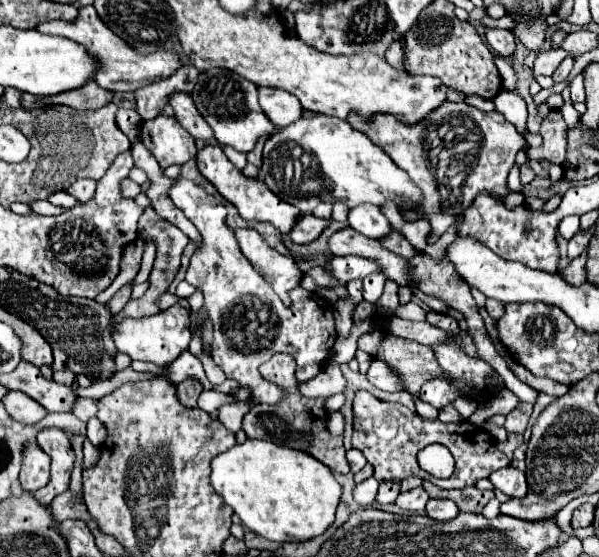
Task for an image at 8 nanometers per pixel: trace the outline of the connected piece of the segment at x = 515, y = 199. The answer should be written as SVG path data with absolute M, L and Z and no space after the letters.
M493 191L489 192L493 197L501 200L508 209L513 209L516 206L523 204L525 196L523 193L510 193L505 196L500 196Z

